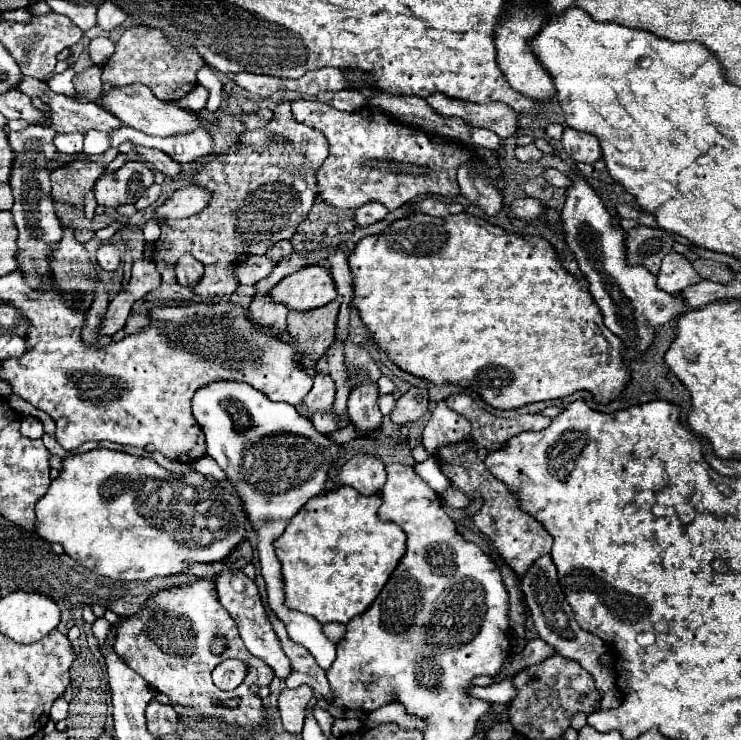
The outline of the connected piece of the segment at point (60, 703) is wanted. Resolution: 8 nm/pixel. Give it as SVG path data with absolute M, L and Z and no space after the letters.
M60 696L60 698L56 698L56 702L52 704L50 718L52 718L54 722L58 722L58 720L64 720L64 718L66 718L66 714L68 714L68 702Z

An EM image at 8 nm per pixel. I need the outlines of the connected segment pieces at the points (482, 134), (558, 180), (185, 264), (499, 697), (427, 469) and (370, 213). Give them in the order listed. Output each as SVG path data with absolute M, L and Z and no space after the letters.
M476 128L474 130L474 140L478 140L478 144L484 146L484 148L492 148L494 152L498 152L498 148L500 148L498 134L494 134L492 130L486 130L486 128Z
M550 168L545 171L544 175L545 179L555 187L566 189L570 185L568 177L557 169Z
M186 256L176 266L176 278L182 286L194 286L202 278L202 266L194 258Z
M506 676L506 678L502 678L502 682L494 682L492 686L486 686L486 688L474 686L472 696L480 698L480 700L488 700L490 704L508 704L518 694L512 680L514 680L514 676Z
M430 456L428 460L424 460L424 462L420 462L420 464L414 464L414 472L416 472L436 494L442 494L442 492L450 486L448 478L440 472L438 462L436 462L432 456Z
M370 202L368 206L358 208L356 214L354 214L354 218L356 218L358 226L370 226L370 224L376 224L376 222L384 220L386 214L388 214L388 208L384 208L378 202Z

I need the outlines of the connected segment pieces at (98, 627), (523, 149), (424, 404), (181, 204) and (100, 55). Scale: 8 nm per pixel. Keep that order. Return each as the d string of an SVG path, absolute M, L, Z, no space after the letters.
M98 618L98 620L92 624L92 632L94 632L94 636L98 638L98 646L100 646L100 648L104 648L104 640L106 640L108 628L110 628L110 624L108 624L108 620L104 620L104 618Z
M528 144L528 146L518 146L516 148L516 158L520 162L538 162L542 158L542 152L534 146L534 144Z
M410 388L406 394L402 394L396 402L392 416L392 422L396 424L406 424L406 422L414 422L420 420L422 414L428 412L428 390L426 388Z
M186 186L176 190L154 214L156 220L170 220L170 218L188 218L198 214L208 206L212 200L212 190L204 186Z
M92 38L88 44L88 54L92 58L94 64L102 64L104 60L108 60L108 54L112 54L114 50L114 42L110 38Z

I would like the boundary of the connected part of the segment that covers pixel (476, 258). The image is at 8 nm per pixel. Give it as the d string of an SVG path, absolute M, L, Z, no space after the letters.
M412 214L408 218L392 222L390 228L384 230L382 234L362 238L358 242L358 246L354 248L352 256L348 258L348 264L350 264L352 278L354 278L352 306L358 308L362 322L374 334L376 342L388 352L390 360L414 376L426 378L434 384L452 382L452 384L460 384L462 388L472 388L490 406L494 406L498 410L522 408L530 402L556 400L556 398L570 396L578 390L588 390L594 394L594 400L598 404L608 404L608 402L616 400L632 380L632 374L630 374L630 370L624 362L624 354L622 354L624 342L606 328L604 316L588 292L588 282L584 278L572 276L562 266L552 244L548 244L548 240L544 240L542 236L520 236L514 232L506 232L500 226L494 226L472 214L456 214L456 216L446 216L446 218L436 218L436 216L428 216L428 214Z

